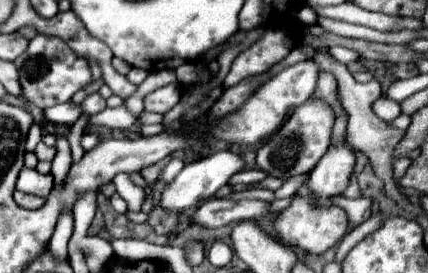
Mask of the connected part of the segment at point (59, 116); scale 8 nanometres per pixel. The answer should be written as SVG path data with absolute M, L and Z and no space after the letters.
M70 102L58 104L52 108L46 108L44 116L58 126L72 126L80 118L80 106L72 106Z

